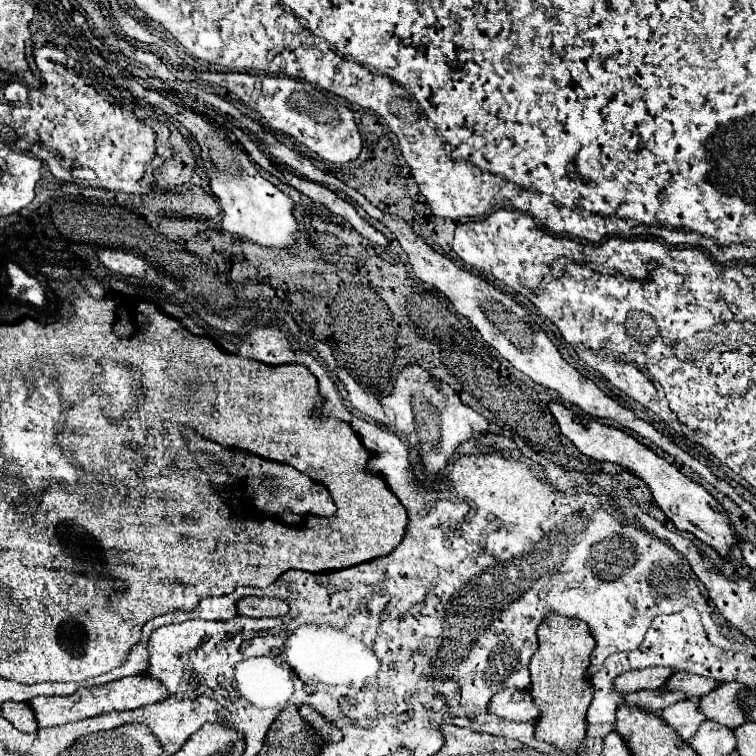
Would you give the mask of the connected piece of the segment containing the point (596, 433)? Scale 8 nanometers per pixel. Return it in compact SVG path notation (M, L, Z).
M552 400L548 404L552 416L556 418L560 432L586 456L594 458L594 460L604 460L604 462L614 462L614 464L622 464L624 468L628 468L630 472L634 472L638 478L642 478L656 504L660 506L660 510L676 524L678 530L682 532L690 532L696 538L700 538L704 544L712 546L720 556L726 556L730 546L736 544L736 532L724 512L724 508L718 504L718 500L714 500L700 484L692 482L690 478L686 478L678 468L674 468L670 462L666 462L662 456L658 456L654 450L646 448L644 444L640 444L634 436L608 426L608 424L600 424L596 420L586 420L580 418L578 414L574 414L570 408L562 406L560 402Z

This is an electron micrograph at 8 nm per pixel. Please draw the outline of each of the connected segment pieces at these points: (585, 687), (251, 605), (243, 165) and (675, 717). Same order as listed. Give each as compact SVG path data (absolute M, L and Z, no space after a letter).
M550 614L538 626L536 634L540 646L530 662L532 696L540 708L540 720L536 720L536 738L556 744L564 752L576 752L586 732L586 710L594 692L588 668L596 640L592 640L588 624L558 614Z
M244 598L238 604L238 612L250 618L264 618L264 616L286 616L288 604L280 598Z
M210 134L208 138L196 138L202 148L202 162L210 178L210 190L218 198L222 208L222 230L232 232L240 238L248 238L262 246L288 248L296 234L294 202L282 194L272 182L258 174L250 156L236 146L228 144L228 136Z
M692 700L676 702L668 708L664 708L660 712L660 716L668 724L672 724L672 728L676 728L684 740L690 740L698 732L698 726L706 720L706 716L700 712L700 706Z

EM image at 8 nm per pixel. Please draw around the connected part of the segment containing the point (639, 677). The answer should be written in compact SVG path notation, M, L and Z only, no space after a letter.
M672 668L628 670L616 678L616 690L624 694L638 692L638 690L656 690L656 688L662 688L672 674L674 674Z

